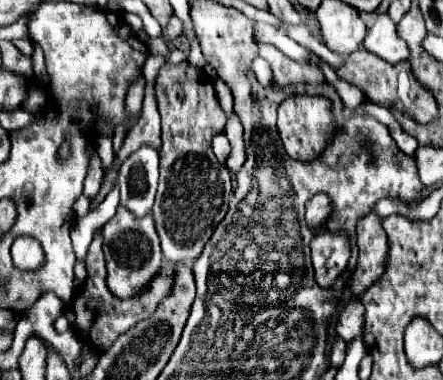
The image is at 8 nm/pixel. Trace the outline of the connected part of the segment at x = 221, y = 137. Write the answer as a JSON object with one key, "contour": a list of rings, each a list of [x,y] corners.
{"contour":[[[220,132],[220,134],[214,136],[212,148],[214,148],[216,158],[218,158],[220,162],[226,162],[226,158],[228,158],[228,154],[230,154],[230,142],[228,142],[228,138],[226,138],[224,132]]]}

